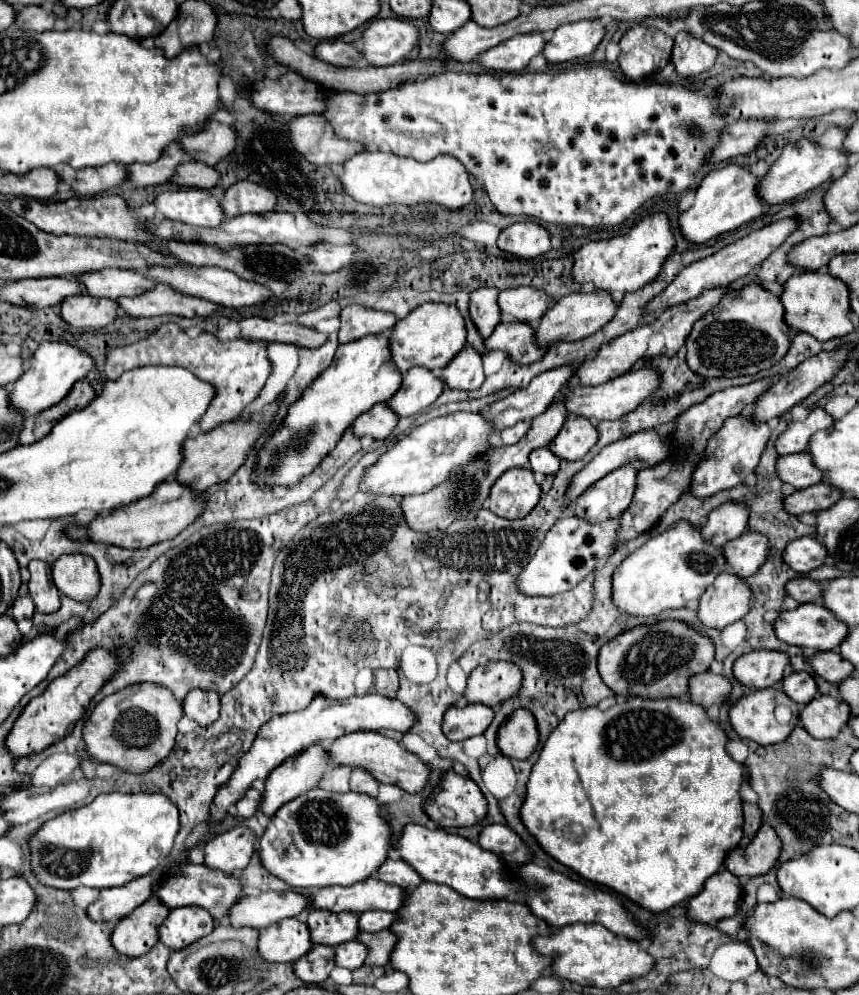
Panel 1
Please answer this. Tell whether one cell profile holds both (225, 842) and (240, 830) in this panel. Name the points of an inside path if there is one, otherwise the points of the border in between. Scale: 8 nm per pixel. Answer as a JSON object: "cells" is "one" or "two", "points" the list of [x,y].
{"cells":"one","points":[[233,835]]}

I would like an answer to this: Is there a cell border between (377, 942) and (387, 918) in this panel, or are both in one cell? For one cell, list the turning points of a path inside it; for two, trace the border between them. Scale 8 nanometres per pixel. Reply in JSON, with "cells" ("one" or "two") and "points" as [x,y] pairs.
{"cells":"two","points":[[360,932],[376,933],[379,931],[390,929]]}

